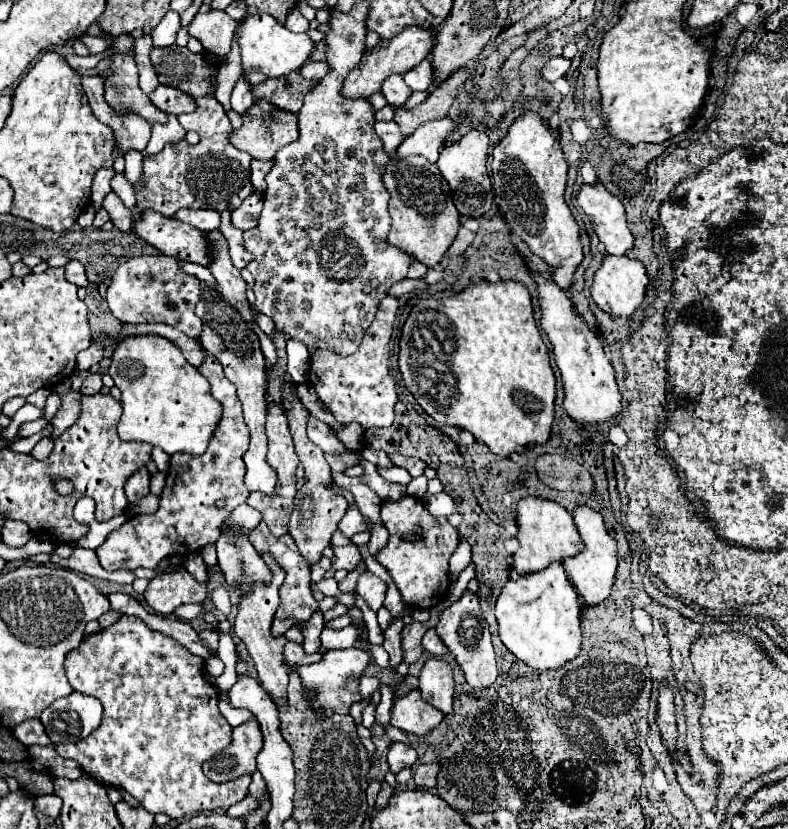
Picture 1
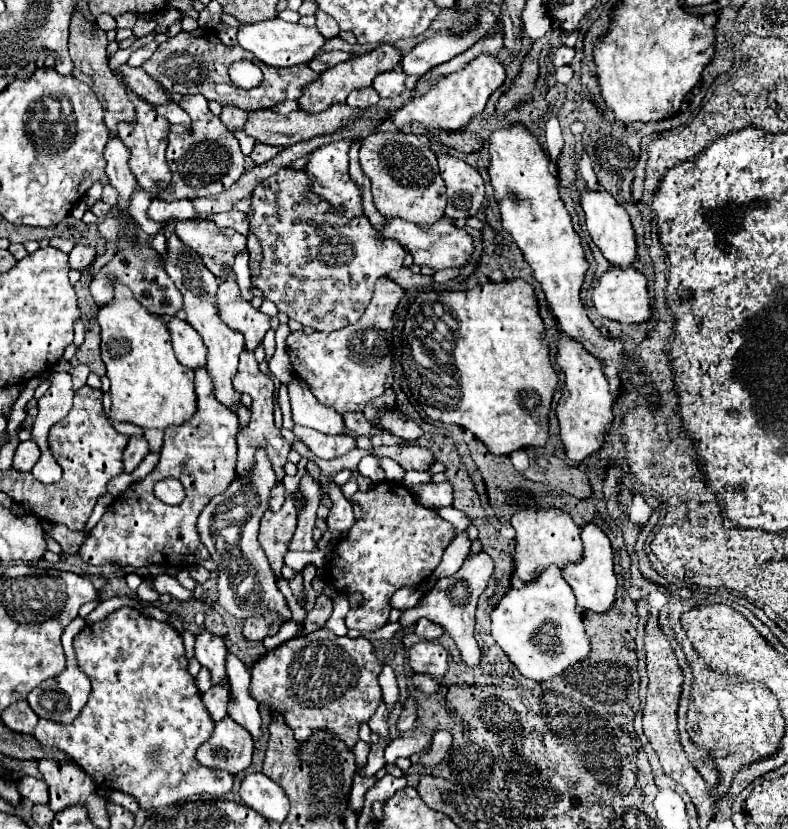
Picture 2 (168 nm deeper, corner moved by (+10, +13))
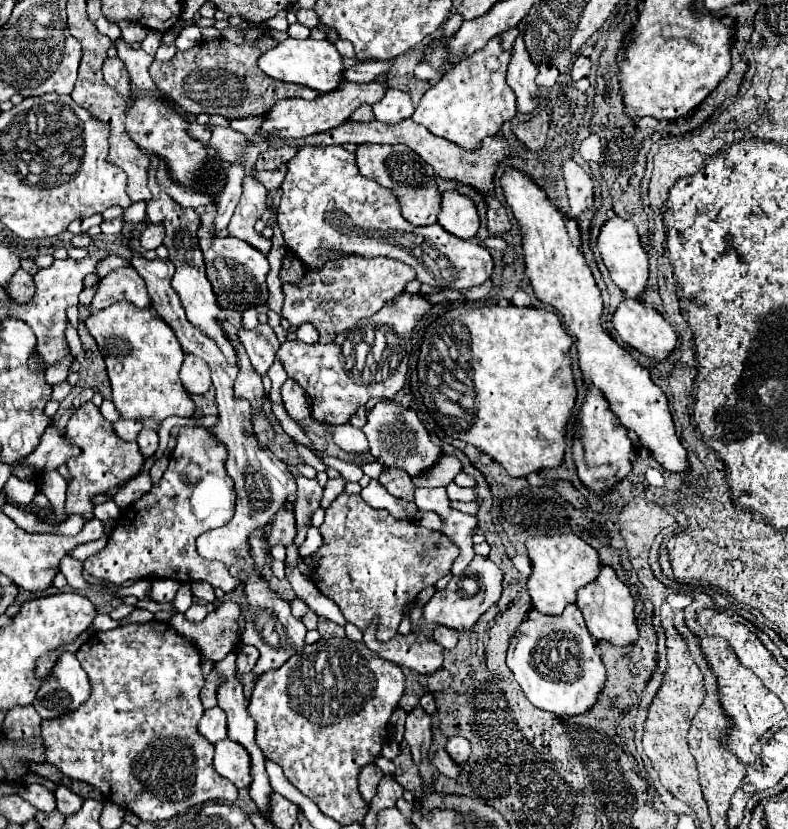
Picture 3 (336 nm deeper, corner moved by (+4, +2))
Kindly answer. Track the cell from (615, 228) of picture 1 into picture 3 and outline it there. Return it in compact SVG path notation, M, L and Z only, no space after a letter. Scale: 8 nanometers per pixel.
M612 217L608 219L598 235L598 249L602 255L604 265L610 271L612 281L624 291L624 297L630 299L638 299L646 287L646 279L648 279L648 255L644 253L642 245L640 245L640 237L636 233L634 223L622 219L622 217Z

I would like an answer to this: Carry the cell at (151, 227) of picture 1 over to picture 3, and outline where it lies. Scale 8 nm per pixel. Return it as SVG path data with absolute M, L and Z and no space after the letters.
M208 237L198 241L204 263L208 267L208 281L214 287L218 303L222 309L238 309L246 311L250 307L262 307L268 299L266 289L266 273L268 273L268 259L246 241L236 237Z

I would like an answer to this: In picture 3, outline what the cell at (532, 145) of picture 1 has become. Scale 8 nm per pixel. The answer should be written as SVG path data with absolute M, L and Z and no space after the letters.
M504 167L500 185L506 197L506 203L512 209L512 215L520 227L522 249L526 259L526 277L530 279L536 297L542 303L552 305L564 321L568 335L576 339L578 363L584 377L590 377L592 385L598 387L610 403L610 409L620 419L626 429L632 429L638 435L638 441L644 449L652 451L656 461L666 471L686 471L686 449L676 437L676 427L668 407L664 391L652 383L648 369L644 369L628 349L618 345L608 333L600 327L602 315L602 297L600 289L592 277L592 271L572 243L562 213L552 205L544 189L516 167Z

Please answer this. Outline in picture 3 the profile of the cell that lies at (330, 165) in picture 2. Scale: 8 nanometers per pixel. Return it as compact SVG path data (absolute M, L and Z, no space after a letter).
M302 147L294 159L288 161L286 179L282 183L282 201L278 207L278 225L282 229L286 245L306 263L314 267L322 267L320 255L334 251L334 253L358 253L364 257L392 257L398 261L408 263L416 271L416 279L420 283L434 285L438 289L466 289L484 283L492 273L492 257L488 249L474 241L458 239L450 235L444 227L428 225L428 227L414 227L408 223L400 209L396 195L388 189L382 189L378 183L360 175L354 155L348 153L344 147Z

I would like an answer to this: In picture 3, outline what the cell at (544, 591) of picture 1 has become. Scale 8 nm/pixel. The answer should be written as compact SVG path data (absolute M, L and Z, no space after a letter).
M570 603L562 615L538 615L538 619L526 619L510 639L506 663L528 701L558 717L588 711L606 679L604 663L596 653L596 639L586 629L582 613L574 603Z

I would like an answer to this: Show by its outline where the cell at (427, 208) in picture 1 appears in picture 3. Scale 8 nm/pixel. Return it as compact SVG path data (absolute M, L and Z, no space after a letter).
M360 145L356 151L356 163L358 169L364 177L378 181L380 187L386 187L390 191L396 193L400 211L404 215L406 221L410 221L412 225L434 225L438 221L440 215L440 205L442 205L442 197L438 191L438 183L436 183L436 175L434 169L414 151L410 151L410 147L406 145Z

